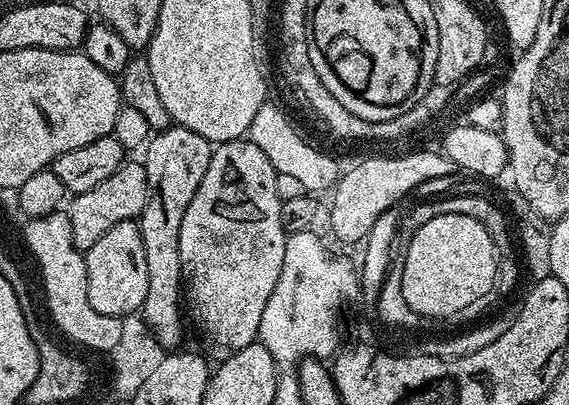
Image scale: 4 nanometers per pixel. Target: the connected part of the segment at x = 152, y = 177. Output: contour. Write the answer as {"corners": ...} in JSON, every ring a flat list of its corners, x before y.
{"corners":[[174,124,168,130,157,131,146,142,145,152,144,165,150,195,148,204,144,204,140,225,144,240,144,257,148,259,148,296,140,313,145,318,147,327,156,332,159,346,174,348,182,338,182,314,184,318,184,306,180,301,184,294,178,235,180,220,184,220,184,212,188,212,188,204,192,204,192,196,196,196,200,180,204,180,204,172,208,172,212,144,204,136]]}

